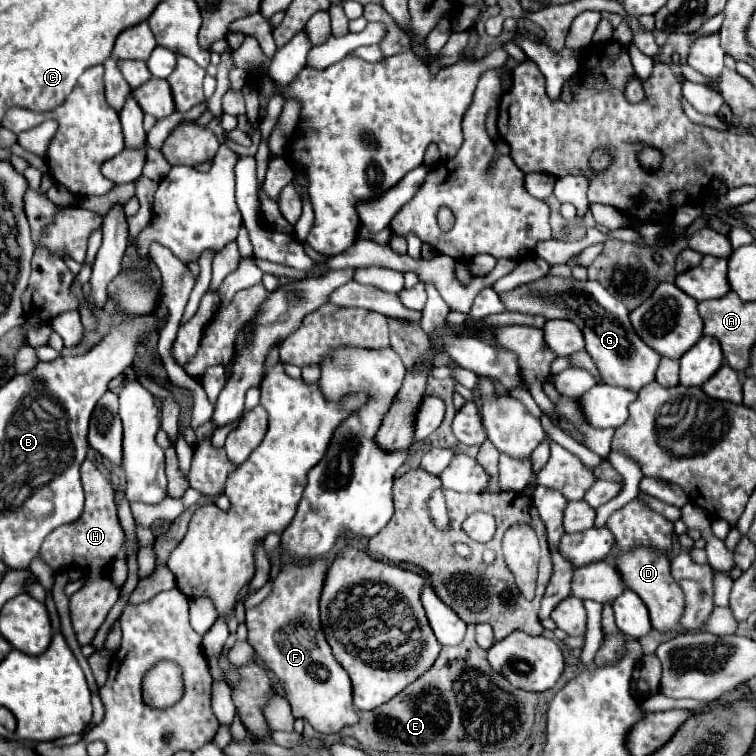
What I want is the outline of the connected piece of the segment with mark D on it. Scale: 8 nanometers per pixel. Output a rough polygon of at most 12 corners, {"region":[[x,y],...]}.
{"region":[[652,549],[614,565],[640,595],[660,633],[686,633],[684,593],[670,561]]}

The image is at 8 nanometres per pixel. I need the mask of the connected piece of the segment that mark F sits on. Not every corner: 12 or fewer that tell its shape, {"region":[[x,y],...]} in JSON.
{"region":[[282,565],[246,611],[258,661],[318,733],[358,723],[320,625],[328,565]]}

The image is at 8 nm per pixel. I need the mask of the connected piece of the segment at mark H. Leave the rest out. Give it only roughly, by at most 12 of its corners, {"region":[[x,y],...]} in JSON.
{"region":[[88,459],[86,507],[40,551],[52,569],[88,583],[69,597],[80,645],[118,599],[108,569],[124,541],[114,487]]}

